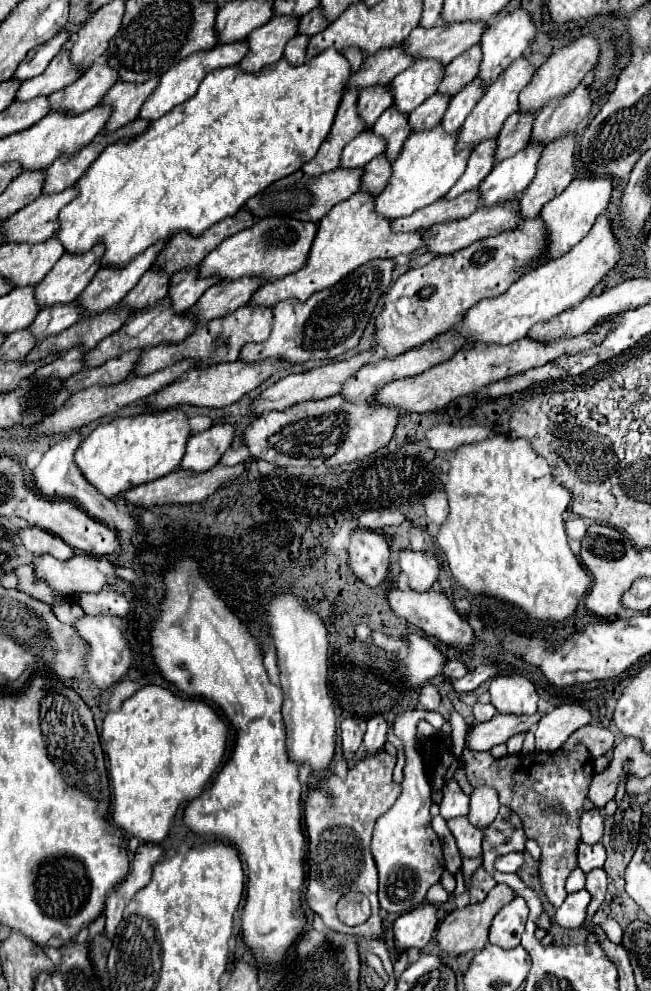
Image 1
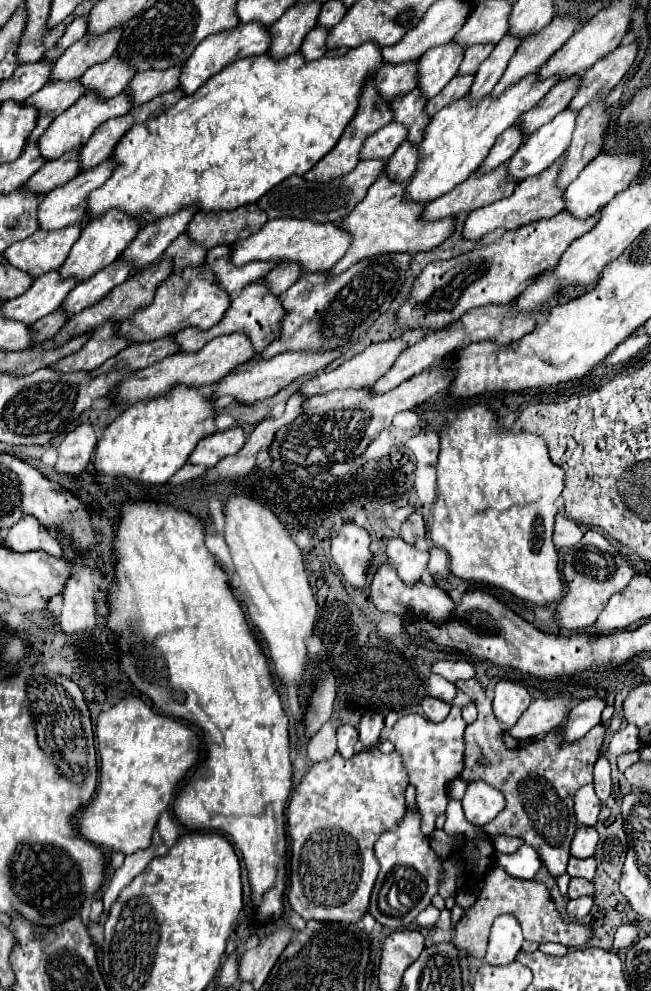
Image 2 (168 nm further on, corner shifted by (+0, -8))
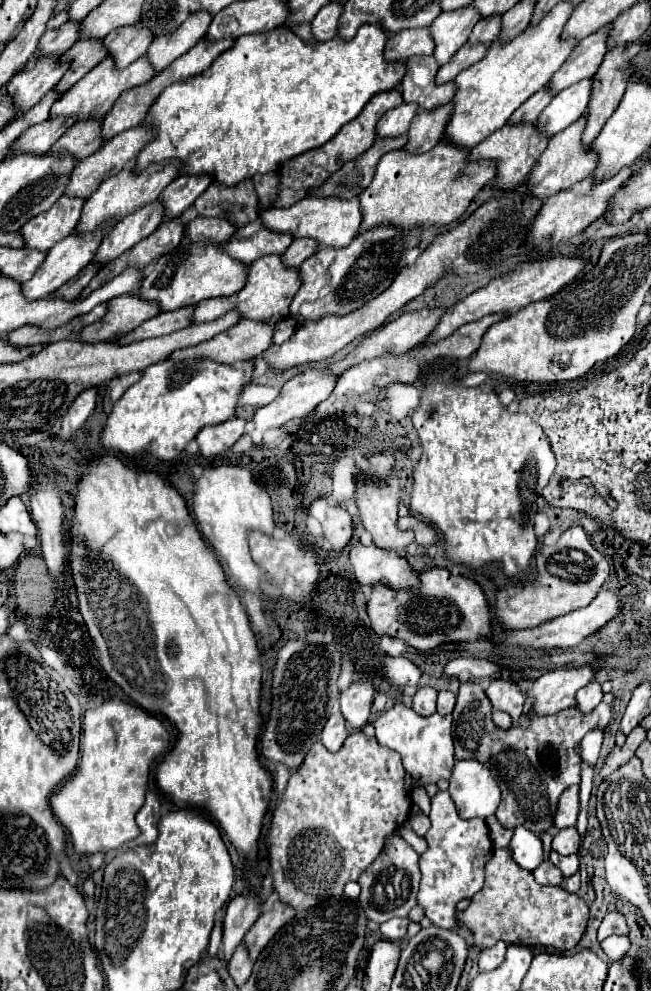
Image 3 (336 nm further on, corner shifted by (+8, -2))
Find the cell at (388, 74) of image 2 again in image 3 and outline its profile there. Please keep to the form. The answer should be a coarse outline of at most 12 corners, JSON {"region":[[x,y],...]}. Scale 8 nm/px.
{"region":[[412,28],[388,38],[386,62],[434,52],[428,28]]}

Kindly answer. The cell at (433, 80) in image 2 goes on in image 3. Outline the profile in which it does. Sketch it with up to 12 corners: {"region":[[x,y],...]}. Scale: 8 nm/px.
{"region":[[478,10],[440,14],[432,26],[434,58],[444,66],[470,38]]}

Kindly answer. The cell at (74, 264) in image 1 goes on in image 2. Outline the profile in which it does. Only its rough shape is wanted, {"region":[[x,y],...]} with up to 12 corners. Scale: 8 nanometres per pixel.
{"region":[[106,212],[82,228],[60,274],[80,282],[112,264],[138,220]]}

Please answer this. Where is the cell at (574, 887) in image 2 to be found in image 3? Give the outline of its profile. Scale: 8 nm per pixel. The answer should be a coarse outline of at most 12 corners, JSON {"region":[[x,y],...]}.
{"region":[[552,862],[532,874],[540,884],[560,886],[564,874]]}

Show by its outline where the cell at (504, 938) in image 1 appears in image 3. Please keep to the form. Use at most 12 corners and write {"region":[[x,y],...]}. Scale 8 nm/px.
{"region":[[498,940],[492,948],[482,950],[480,970],[496,968],[504,954],[506,942]]}

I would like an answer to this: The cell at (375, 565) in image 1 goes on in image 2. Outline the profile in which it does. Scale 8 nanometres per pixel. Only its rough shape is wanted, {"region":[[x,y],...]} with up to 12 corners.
{"region":[[354,520],[332,534],[332,558],[352,586],[366,586],[370,534]]}

